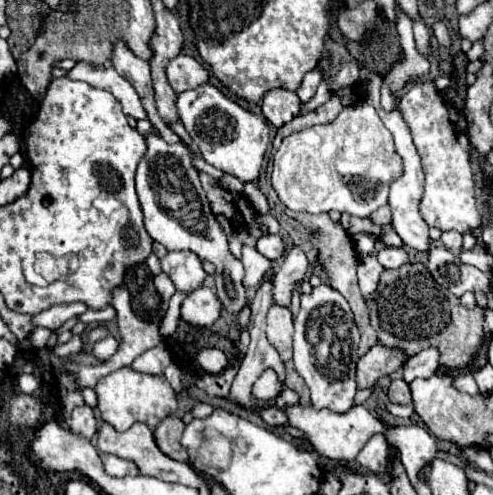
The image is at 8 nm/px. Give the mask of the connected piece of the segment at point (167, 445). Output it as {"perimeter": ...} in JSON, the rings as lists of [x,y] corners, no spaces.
{"perimeter":[[[170,415],[170,417],[166,417],[166,419],[154,429],[154,435],[156,435],[156,443],[158,443],[158,447],[162,449],[162,453],[166,453],[168,457],[172,457],[172,459],[176,459],[176,461],[190,463],[186,449],[180,445],[184,427],[186,427],[186,425],[182,423],[180,417]]]}

